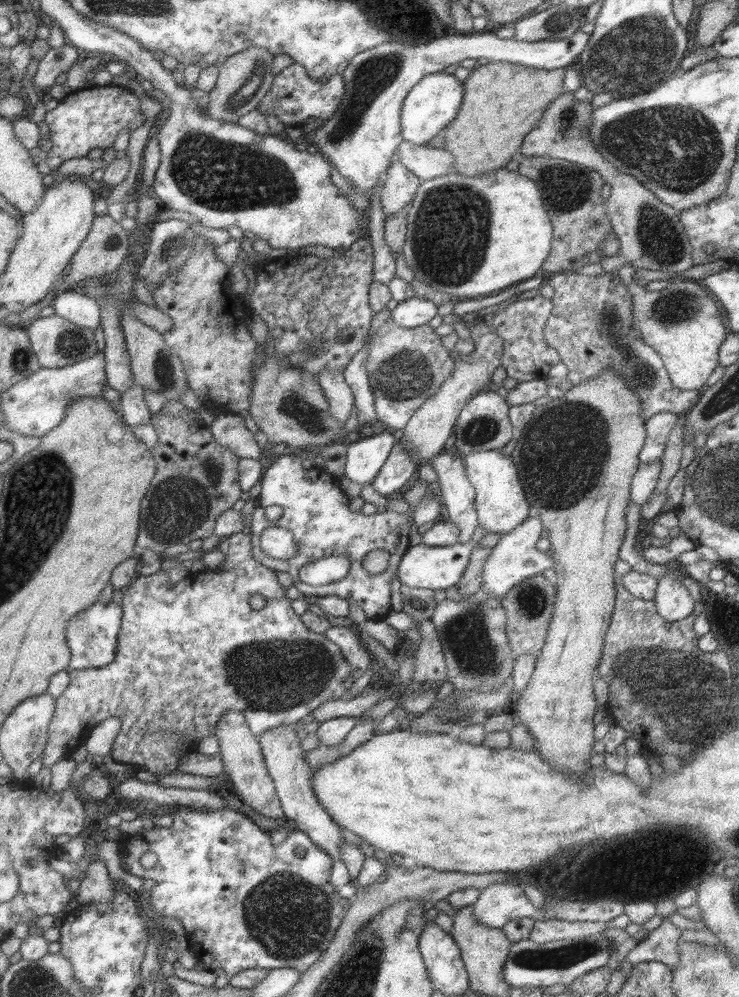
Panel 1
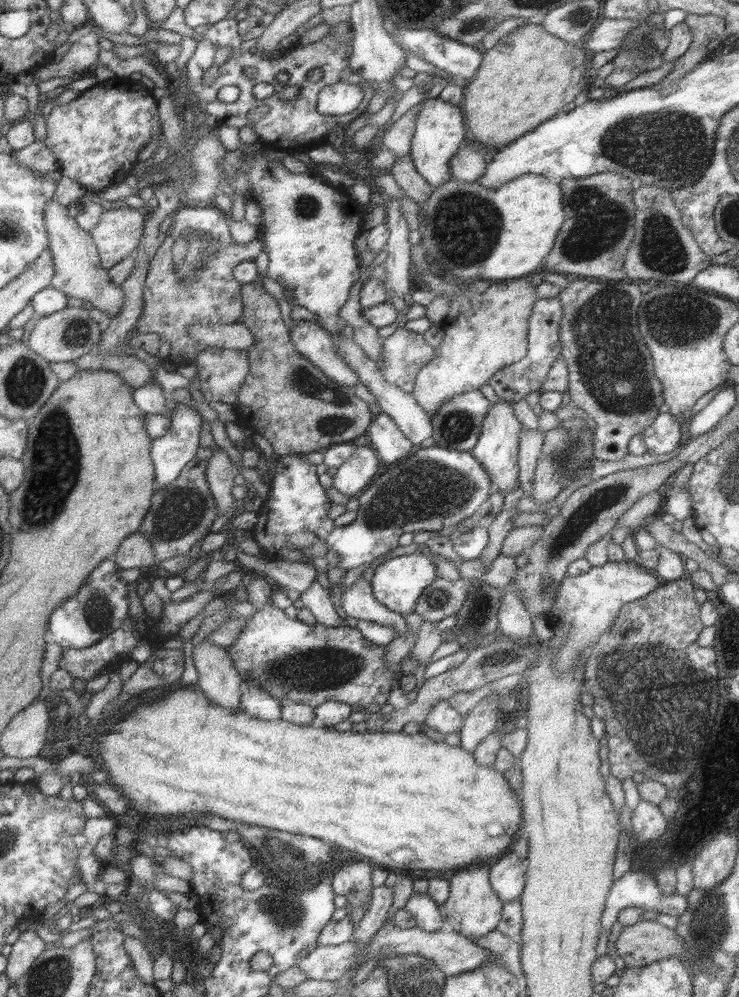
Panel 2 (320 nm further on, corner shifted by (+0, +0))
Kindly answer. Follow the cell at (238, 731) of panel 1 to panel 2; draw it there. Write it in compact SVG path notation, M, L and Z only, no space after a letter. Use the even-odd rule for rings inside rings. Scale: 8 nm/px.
M207 639L201 640L192 647L192 663L196 668L198 679L197 689L217 706L238 709L242 692L241 678L233 666L228 647L212 644Z

